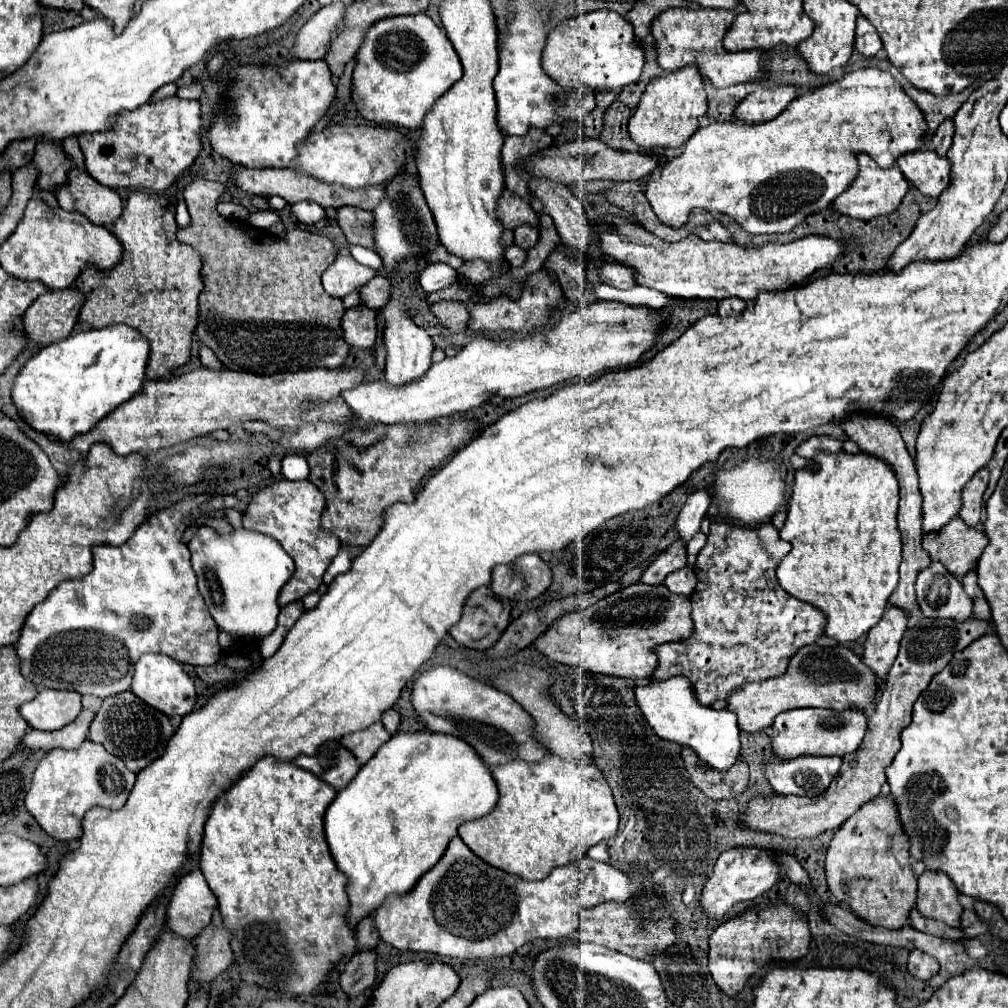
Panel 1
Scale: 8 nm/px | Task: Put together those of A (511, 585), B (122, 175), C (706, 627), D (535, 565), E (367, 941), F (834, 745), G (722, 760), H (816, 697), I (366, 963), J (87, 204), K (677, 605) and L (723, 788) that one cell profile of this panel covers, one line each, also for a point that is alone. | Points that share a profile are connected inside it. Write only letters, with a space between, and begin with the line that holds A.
A D
B
C
E
F
G
H
I
J
K
L

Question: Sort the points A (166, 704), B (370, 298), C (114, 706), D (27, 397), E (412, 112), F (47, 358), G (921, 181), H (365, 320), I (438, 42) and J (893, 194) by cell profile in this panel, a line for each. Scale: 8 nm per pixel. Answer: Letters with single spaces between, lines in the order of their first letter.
A
B
C
D F
E I
G
H
J

